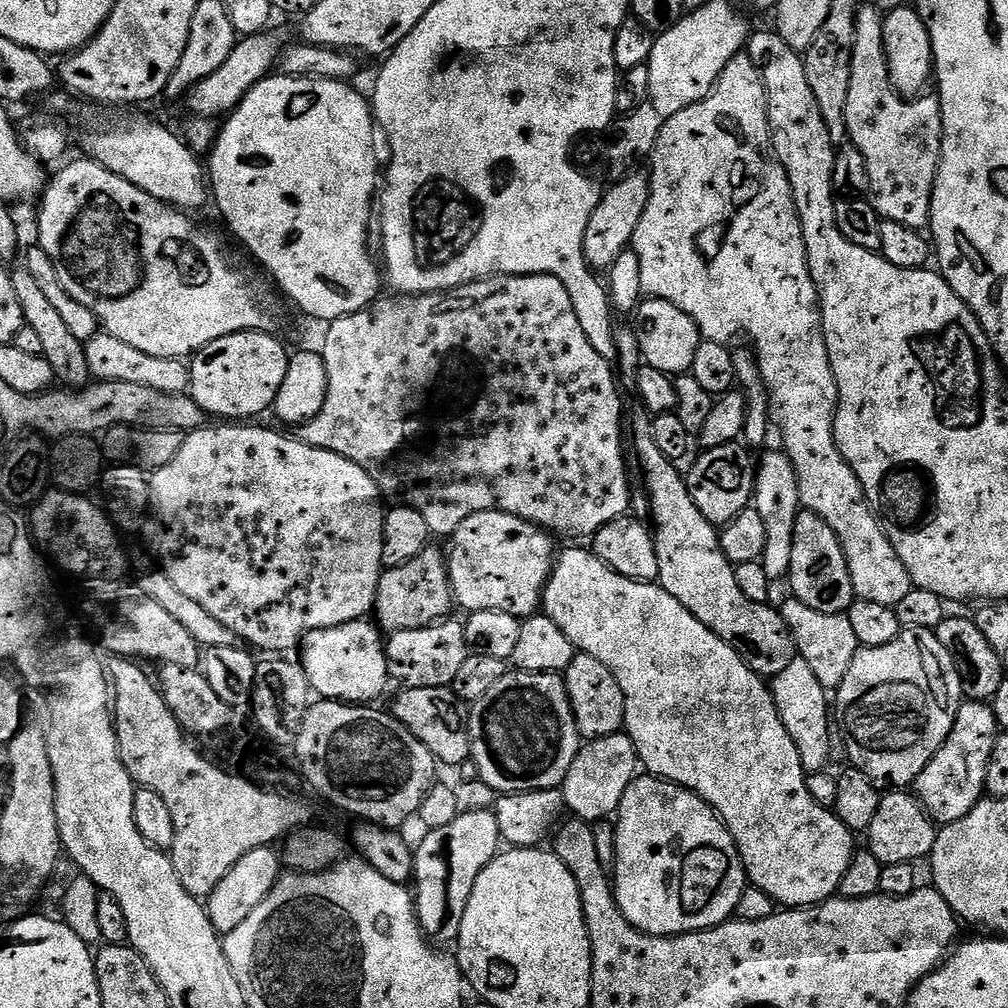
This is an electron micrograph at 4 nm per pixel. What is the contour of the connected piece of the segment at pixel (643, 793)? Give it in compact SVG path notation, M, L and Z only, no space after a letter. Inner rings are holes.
M644 774L633 780L626 790L614 825L616 829L616 866L614 869L616 901L622 914L638 931L644 932L648 936L682 936L686 932L704 932L708 928L716 928L735 917L738 898L742 898L746 887L744 863L738 854L734 838L728 832L728 827L723 824L719 816L716 815L716 811L702 797L680 784L672 784L668 780L660 779L659 776Z

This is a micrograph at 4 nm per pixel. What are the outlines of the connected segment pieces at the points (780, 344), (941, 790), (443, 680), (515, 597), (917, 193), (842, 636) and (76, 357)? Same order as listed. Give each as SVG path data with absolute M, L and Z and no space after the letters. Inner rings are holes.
M747 54L735 56L726 66L726 70L722 70L718 82L712 88L712 93L704 100L699 100L697 104L686 106L686 110L678 110L678 114L674 114L674 118L670 118L660 127L659 132L655 133L655 137L656 147L652 149L650 157L650 165L652 164L652 172L650 171L652 197L650 202L646 202L646 214L642 214L642 222L638 222L638 230L634 230L634 238L630 245L631 251L638 254L638 266L642 266L644 296L665 300L674 306L678 306L678 310L690 314L690 318L694 318L694 322L698 326L701 337L706 340L728 344L744 328L745 334L748 335L749 341L747 340L747 343L756 354L760 373L764 379L764 384L768 388L775 431L776 428L780 431L780 440L784 443L782 445L783 451L787 453L796 471L801 505L807 511L813 512L818 518L822 518L822 522L826 522L826 526L830 526L830 530L834 530L834 534L846 554L855 599L895 607L914 585L912 579L909 578L906 566L903 566L901 559L898 558L897 551L893 548L893 544L889 542L880 517L875 514L872 506L868 503L864 488L858 482L854 470L850 470L850 466L842 458L842 454L836 445L834 418L836 417L838 390L836 389L834 374L824 341L824 325L820 323L820 293L816 291L812 275L808 269L802 222L798 218L798 210L792 197L792 187L788 181L788 175L784 173L784 167L780 165L780 161L770 151L768 103L764 93L764 79L760 76L760 71L754 66L754 62Z
M968 700L956 711L956 721L938 754L918 774L914 795L920 805L928 811L937 825L953 824L958 818L966 818L970 810L985 795L988 763L994 754L998 725L991 703Z
M445 619L428 628L393 632L387 637L388 674L404 688L447 688L454 682L454 674L470 655L464 637L463 623Z
M479 512L466 518L453 530L447 541L446 559L448 577L452 587L452 599L464 607L465 613L478 610L502 610L502 614L514 614L521 618L535 616L541 611L544 586L552 573L554 551L553 537L537 524L526 522L522 517L505 512Z
M861 6L856 15L854 50L850 66L850 95L846 97L846 126L848 140L866 158L870 174L868 192L874 210L881 220L902 222L902 226L929 227L928 215L936 171L940 168L940 143L942 142L942 110L939 95L921 94L916 99L904 99L892 88L887 74L887 59L883 48L883 22L885 13L878 8Z
M788 598L782 607L782 615L792 631L792 642L798 656L814 670L824 689L839 688L842 678L846 678L846 670L850 670L850 662L854 662L854 654L862 647L858 634L854 634L854 626L850 626L850 618L843 612L822 614L822 610L810 610L810 606L795 598Z
M27 266L11 269L12 281L14 282L14 294L18 294L18 302L22 302L22 314L27 331L36 335L38 351L41 356L50 362L54 370L56 380L59 381L65 389L79 390L89 383L88 360L90 361L90 352L86 347L85 341L74 338L74 334L62 319L62 314L54 310L54 300L46 298L42 290L38 287L38 281L34 279L34 274L30 274Z

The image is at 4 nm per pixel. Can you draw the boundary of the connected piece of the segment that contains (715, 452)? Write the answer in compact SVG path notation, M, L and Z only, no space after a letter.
M737 442L710 448L699 454L701 456L693 462L692 469L687 469L686 472L688 493L690 498L694 498L694 506L702 510L702 514L711 524L726 525L753 503L757 471L753 453L743 443Z

